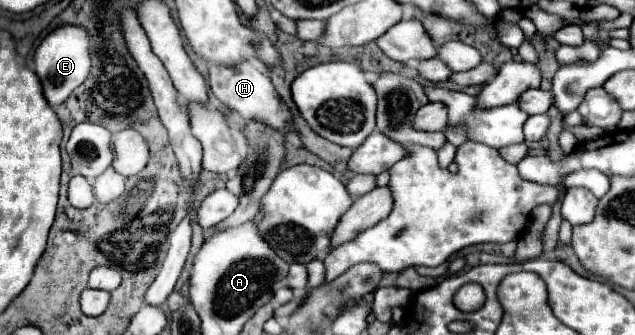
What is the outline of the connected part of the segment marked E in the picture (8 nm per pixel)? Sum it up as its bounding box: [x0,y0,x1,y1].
[33,25,91,107]

